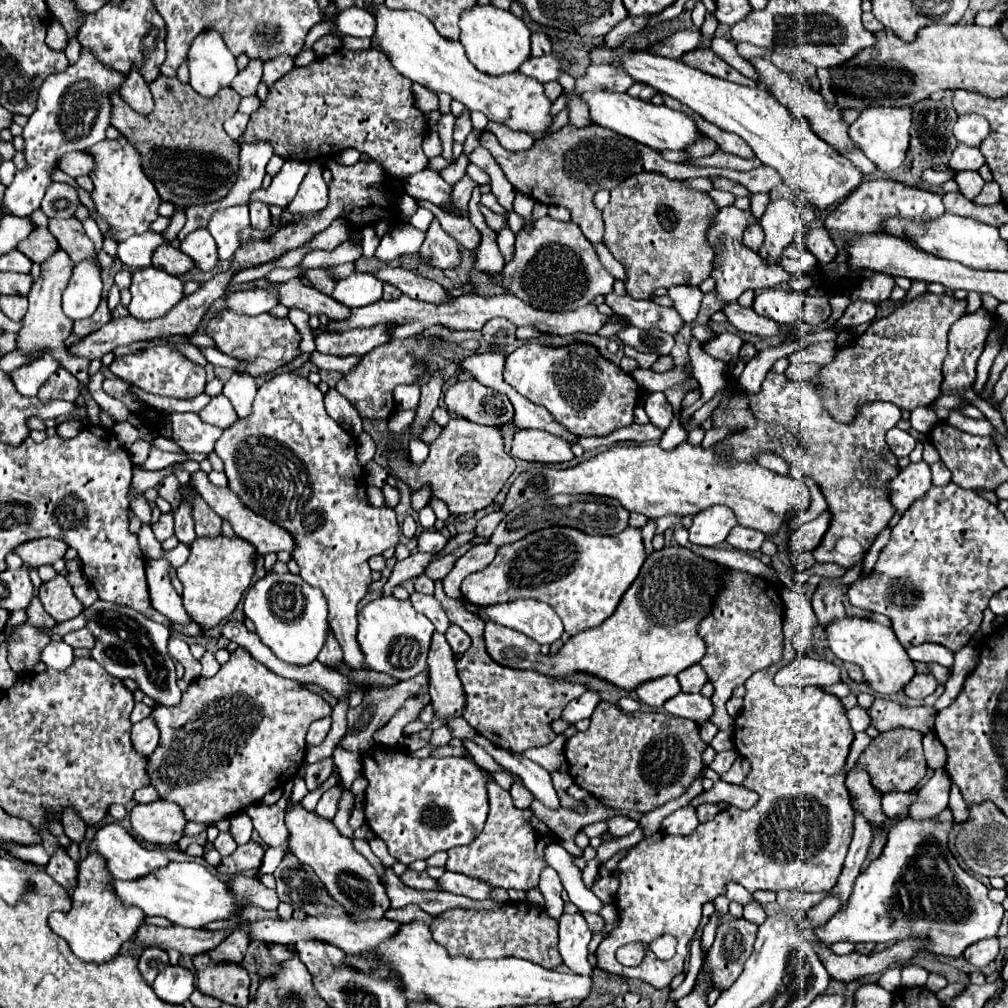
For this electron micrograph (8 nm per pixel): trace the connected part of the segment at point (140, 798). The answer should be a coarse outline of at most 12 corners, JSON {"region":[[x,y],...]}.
{"region":[[143,786],[133,796],[135,802],[153,802],[157,792],[151,786]]}

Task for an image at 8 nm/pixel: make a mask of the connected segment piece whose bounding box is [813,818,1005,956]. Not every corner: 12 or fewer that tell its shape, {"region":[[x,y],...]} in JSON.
{"region":[[899,820],[819,944],[929,938],[961,956],[1003,906],[947,848]]}

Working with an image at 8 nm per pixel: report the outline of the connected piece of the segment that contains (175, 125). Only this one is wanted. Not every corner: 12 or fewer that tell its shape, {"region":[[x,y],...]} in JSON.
{"region":[[159,76],[153,112],[115,94],[111,124],[161,200],[225,198],[241,96]]}

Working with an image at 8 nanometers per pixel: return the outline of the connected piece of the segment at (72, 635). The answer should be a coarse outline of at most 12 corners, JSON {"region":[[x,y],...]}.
{"region":[[87,628],[63,636],[73,648],[93,648],[95,638]]}

